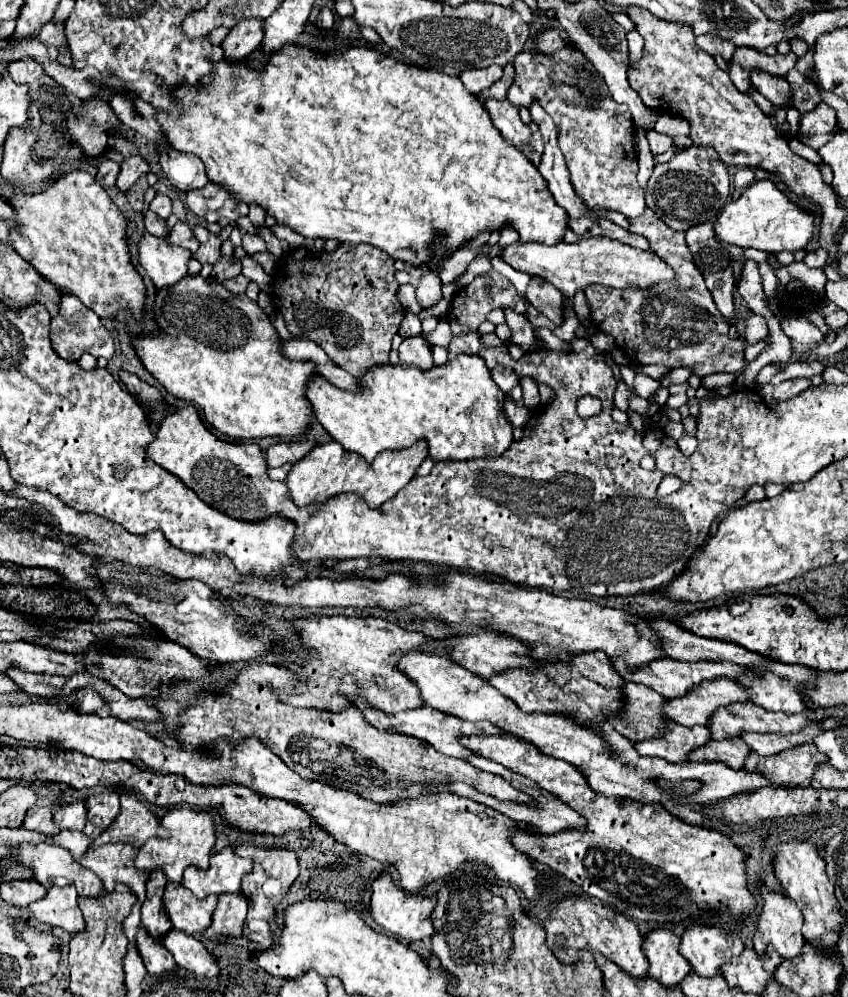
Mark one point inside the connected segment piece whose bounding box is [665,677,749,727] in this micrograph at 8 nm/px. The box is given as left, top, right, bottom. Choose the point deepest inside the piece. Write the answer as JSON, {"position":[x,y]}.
{"position":[695,708]}

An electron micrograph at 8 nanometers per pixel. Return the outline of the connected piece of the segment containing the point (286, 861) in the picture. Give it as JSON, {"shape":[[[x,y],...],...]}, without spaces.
{"shape":[[[259,849],[253,857],[253,871],[249,875],[245,875],[245,881],[241,885],[241,891],[245,893],[245,897],[249,901],[247,921],[261,919],[261,921],[275,925],[273,923],[275,907],[287,895],[287,891],[289,891],[291,883],[297,879],[297,875],[299,875],[299,861],[291,849]]]}

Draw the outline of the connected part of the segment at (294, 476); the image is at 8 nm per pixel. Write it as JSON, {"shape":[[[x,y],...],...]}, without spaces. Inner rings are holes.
{"shape":[[[421,439],[413,447],[399,449],[399,451],[385,451],[377,455],[371,463],[365,461],[361,455],[345,451],[341,443],[331,441],[325,445],[317,445],[311,449],[309,455],[305,455],[301,461],[297,461],[287,477],[289,495],[295,505],[305,507],[311,503],[323,503],[329,497],[335,497],[339,493],[357,493],[365,497],[367,505],[371,509],[377,509],[381,503],[389,501],[403,489],[413,477],[423,459],[427,457],[427,443]]]}

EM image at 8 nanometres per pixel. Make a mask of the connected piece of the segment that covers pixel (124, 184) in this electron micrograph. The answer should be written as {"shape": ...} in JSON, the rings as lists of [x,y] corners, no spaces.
{"shape":[[[129,157],[121,163],[121,173],[119,173],[115,185],[117,185],[117,189],[129,189],[145,173],[149,173],[147,161],[143,161],[141,157]]]}

